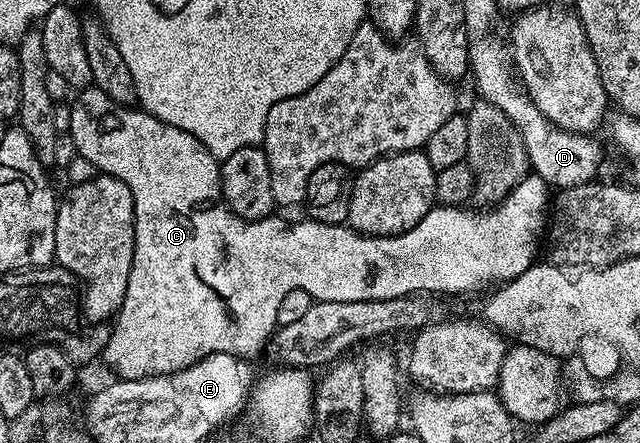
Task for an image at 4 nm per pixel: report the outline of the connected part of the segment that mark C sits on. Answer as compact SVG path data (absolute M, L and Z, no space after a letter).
M88 87L78 94L70 102L71 119L69 132L75 144L76 154L89 163L100 174L116 177L125 182L135 200L135 246L133 247L133 267L129 271L129 287L125 287L125 299L121 303L119 312L111 325L109 343L105 347L102 360L112 369L114 376L122 380L145 379L146 377L160 377L163 373L176 373L193 363L197 363L202 357L208 357L214 353L232 353L240 359L254 358L254 353L264 352L265 346L274 335L279 320L277 311L281 307L281 299L289 295L289 291L301 289L306 293L318 294L319 284L323 281L323 272L326 271L326 261L339 261L339 277L345 284L355 285L363 295L386 295L387 297L409 297L412 295L432 295L431 293L471 293L474 289L483 289L486 285L494 286L496 283L506 283L517 279L526 269L536 264L535 257L541 253L541 242L545 237L545 230L549 225L549 210L553 204L553 189L545 183L545 179L528 175L513 187L504 201L498 202L494 207L480 208L480 213L474 213L471 207L457 205L440 205L432 207L423 218L409 231L394 233L388 237L366 237L352 229L350 224L330 225L329 223L317 223L310 219L303 221L282 221L279 215L269 216L260 221L247 221L244 217L238 217L233 210L228 209L223 200L223 184L219 178L220 162L203 146L196 137L157 119L152 113L139 107L128 107L109 99L105 91Z

